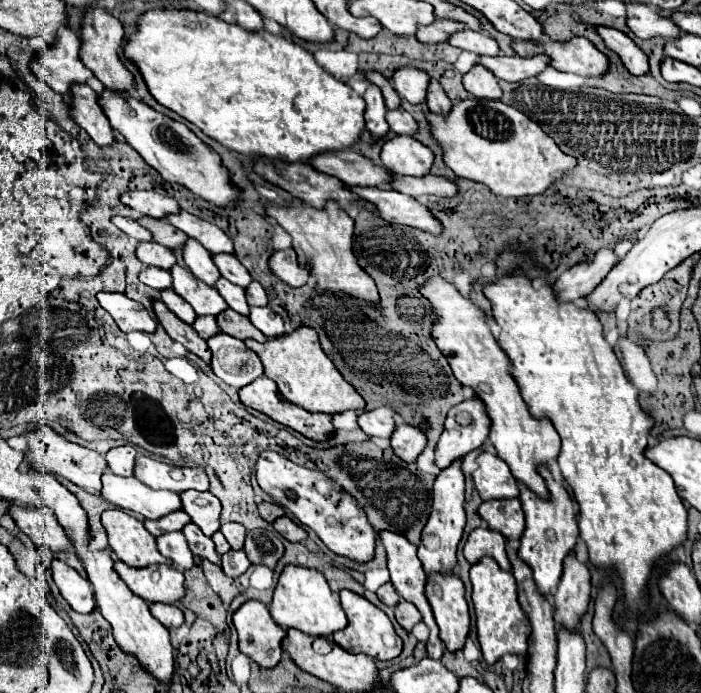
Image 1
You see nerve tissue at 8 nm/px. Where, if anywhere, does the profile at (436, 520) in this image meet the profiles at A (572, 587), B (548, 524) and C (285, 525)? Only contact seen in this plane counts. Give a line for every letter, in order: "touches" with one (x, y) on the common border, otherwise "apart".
A: apart
B: apart
C: apart

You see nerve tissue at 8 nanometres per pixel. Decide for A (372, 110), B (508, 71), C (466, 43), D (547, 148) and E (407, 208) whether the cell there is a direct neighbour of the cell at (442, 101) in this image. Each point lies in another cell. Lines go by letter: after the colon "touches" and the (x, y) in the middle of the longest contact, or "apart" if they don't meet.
A: apart
B: apart
C: apart
D: touches (442, 113)
E: apart

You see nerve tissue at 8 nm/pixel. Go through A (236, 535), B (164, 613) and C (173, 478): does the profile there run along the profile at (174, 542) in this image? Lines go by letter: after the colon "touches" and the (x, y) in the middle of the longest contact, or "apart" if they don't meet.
A: apart
B: apart
C: apart

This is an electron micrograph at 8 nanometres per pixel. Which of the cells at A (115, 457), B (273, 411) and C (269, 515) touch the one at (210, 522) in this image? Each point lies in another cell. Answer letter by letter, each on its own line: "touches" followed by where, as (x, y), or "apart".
A: apart
B: apart
C: apart

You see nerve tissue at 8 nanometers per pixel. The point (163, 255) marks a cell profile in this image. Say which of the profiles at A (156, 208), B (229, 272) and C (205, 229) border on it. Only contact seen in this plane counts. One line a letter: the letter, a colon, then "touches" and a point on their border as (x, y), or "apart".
A: apart
B: apart
C: apart

